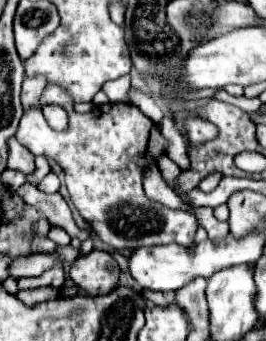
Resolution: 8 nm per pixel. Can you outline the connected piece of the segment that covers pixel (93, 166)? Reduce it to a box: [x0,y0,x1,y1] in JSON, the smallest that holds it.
[16,83,198,251]

